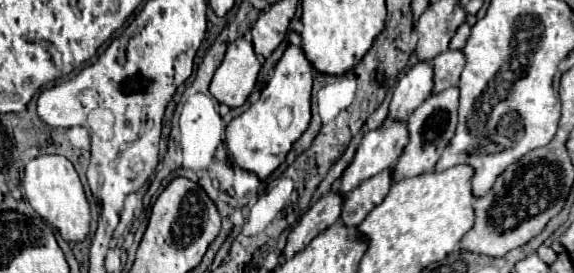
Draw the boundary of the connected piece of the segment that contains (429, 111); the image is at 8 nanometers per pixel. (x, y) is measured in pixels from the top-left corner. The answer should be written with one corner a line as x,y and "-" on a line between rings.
451,87
451,89
445,89
443,93
437,93
437,95
427,97
423,101
423,105
413,111
413,115
407,119
409,143
403,149
401,157
397,159
395,167
391,169
393,181
401,181
401,179
409,179
409,177
417,177
417,175
423,175
423,173
433,171
433,167
435,167
437,159
441,157
443,149
447,147
447,143
455,135
457,105
459,105
459,89
457,87

